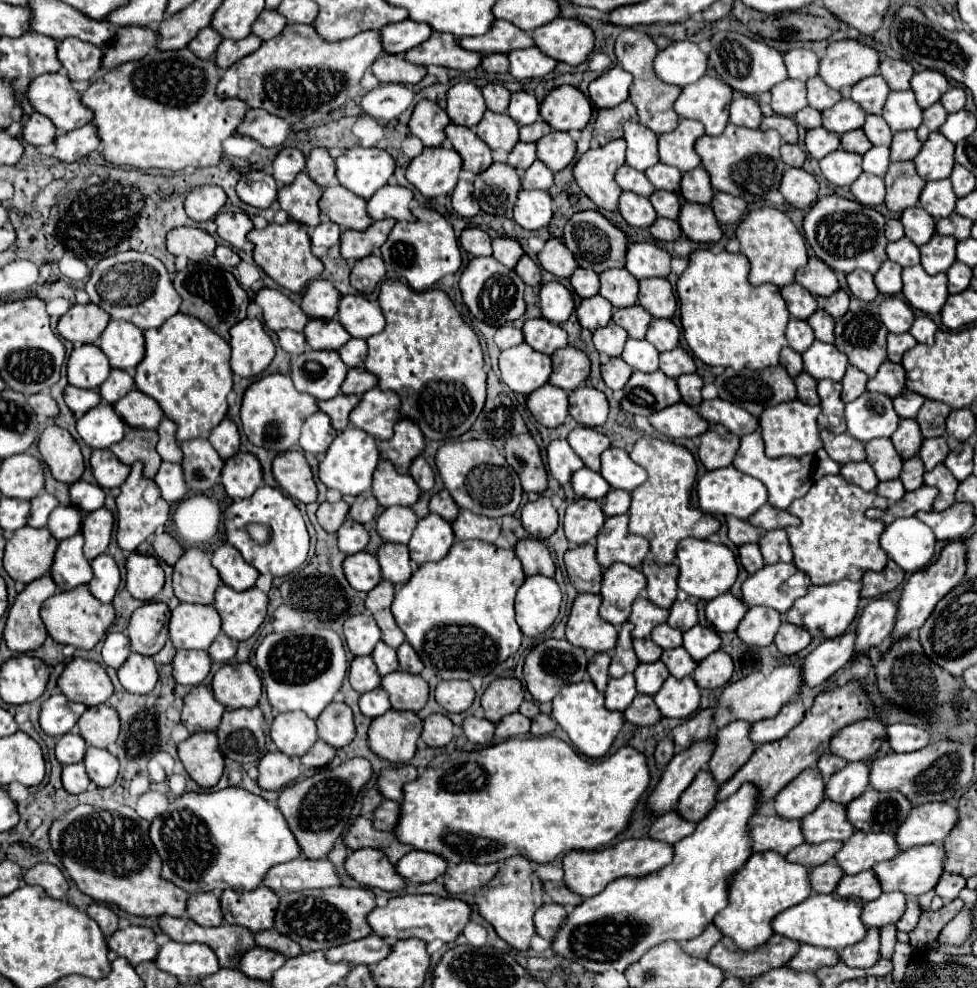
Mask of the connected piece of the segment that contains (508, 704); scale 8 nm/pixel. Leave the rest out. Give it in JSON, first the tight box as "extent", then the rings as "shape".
{"extent":[481,679,523,723],"shape":[[[495,679],[481,697],[485,719],[491,723],[501,721],[505,715],[515,713],[523,701],[523,685],[517,679]]]}

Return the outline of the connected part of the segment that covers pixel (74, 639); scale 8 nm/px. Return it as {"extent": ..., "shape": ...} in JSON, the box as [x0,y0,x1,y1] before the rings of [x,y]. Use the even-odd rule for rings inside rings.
{"extent":[41,587,115,649],"shape":[[[77,587],[67,593],[57,593],[49,597],[41,607],[41,619],[47,627],[47,633],[61,645],[73,645],[77,649],[93,649],[105,635],[107,627],[115,619],[113,605],[97,603],[93,595],[89,595],[87,587]]]}

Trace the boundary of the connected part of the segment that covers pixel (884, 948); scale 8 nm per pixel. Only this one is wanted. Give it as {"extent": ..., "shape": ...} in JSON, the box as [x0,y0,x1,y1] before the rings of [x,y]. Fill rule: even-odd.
{"extent":[881,924,897,959],"shape":[[[889,924],[887,927],[881,927],[881,957],[891,959],[895,943],[897,943],[897,929],[894,924]]]}

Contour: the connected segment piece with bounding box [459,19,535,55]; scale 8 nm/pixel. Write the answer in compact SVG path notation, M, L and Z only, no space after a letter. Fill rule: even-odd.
M501 19L501 21L493 23L493 31L489 31L489 35L479 35L477 39L473 39L473 37L459 39L459 45L469 51L479 51L479 53L489 55L489 53L511 53L515 49L533 47L535 41L523 29Z

